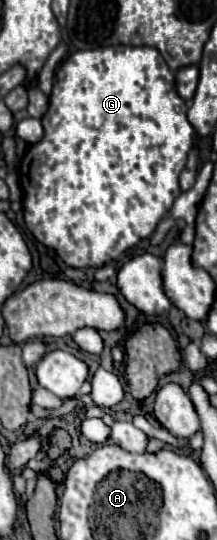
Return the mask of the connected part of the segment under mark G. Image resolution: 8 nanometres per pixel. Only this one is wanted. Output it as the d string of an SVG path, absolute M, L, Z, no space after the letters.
M113 45L113 47L95 49L95 51L71 53L57 71L53 93L49 97L49 109L43 115L41 123L45 129L45 137L37 145L29 145L29 149L25 151L25 155L21 159L19 171L17 171L19 183L23 187L25 223L27 223L29 231L37 237L37 241L55 249L57 255L67 265L73 265L77 269L85 269L85 267L101 267L103 263L113 261L123 251L137 245L139 241L147 239L155 231L157 223L167 215L173 201L181 193L179 191L179 173L183 171L183 167L187 163L187 155L193 147L193 133L195 133L195 129L191 127L191 123L187 119L187 105L179 97L179 93L175 91L175 77L169 71L167 63L163 61L161 53L153 47L127 47L127 45Z

